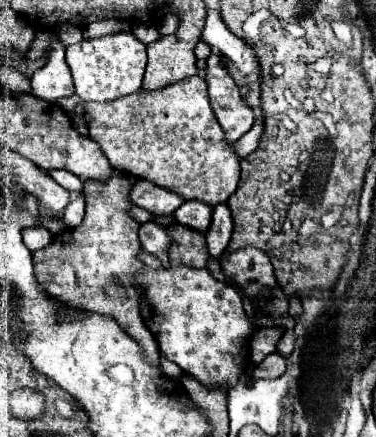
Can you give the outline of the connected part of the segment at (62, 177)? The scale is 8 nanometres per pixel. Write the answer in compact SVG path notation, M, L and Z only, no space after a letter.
M50 170L48 172L62 188L70 190L70 192L82 192L82 180L74 174L70 174L68 170Z

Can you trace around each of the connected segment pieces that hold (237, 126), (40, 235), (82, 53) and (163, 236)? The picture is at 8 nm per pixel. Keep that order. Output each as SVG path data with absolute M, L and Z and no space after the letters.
M212 50L206 62L208 62L206 84L208 84L212 110L224 130L226 142L234 144L242 134L252 128L254 112L240 96L232 76L226 72L222 64L222 56L216 50Z
M42 226L24 228L22 236L24 236L24 244L26 244L28 250L32 250L32 252L50 246L50 242L52 242L52 238L54 238L54 236L52 236L46 228L42 228Z
M118 32L116 36L82 40L78 44L68 46L66 62L74 78L76 94L84 102L110 102L140 90L148 56L146 56L146 44L142 44L132 32Z
M148 222L148 224L142 224L140 226L140 242L142 242L142 248L148 252L148 254L166 254L170 244L172 244L172 238L168 234L168 230L164 226L158 226L156 222Z

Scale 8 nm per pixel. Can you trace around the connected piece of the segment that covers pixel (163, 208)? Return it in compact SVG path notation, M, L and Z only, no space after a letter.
M138 180L138 188L132 188L130 200L136 206L146 208L148 212L152 212L156 216L172 214L182 204L182 196L178 196L176 192L170 192L162 186L156 186L154 182L146 182L146 180Z

